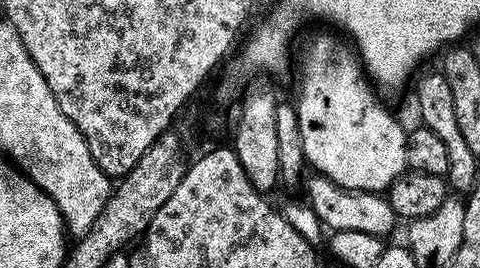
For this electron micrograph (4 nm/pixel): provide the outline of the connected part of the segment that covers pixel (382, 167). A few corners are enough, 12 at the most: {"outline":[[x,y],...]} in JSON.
{"outline":[[336,32],[302,47],[303,155],[341,189],[384,194],[407,129]]}

